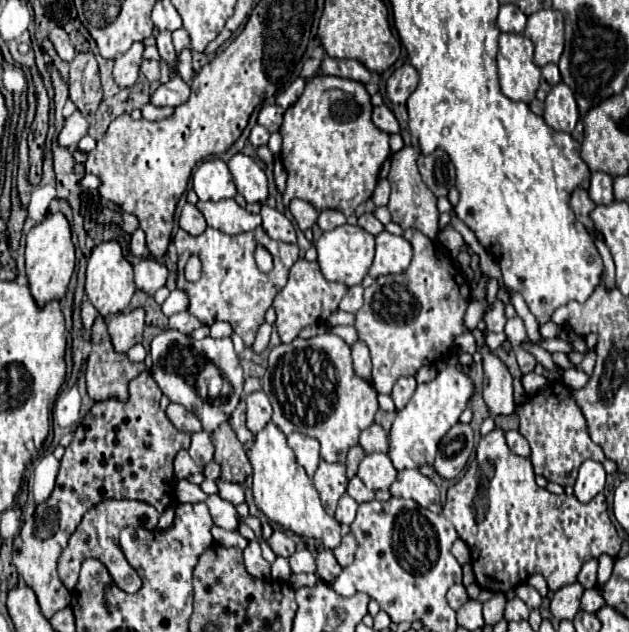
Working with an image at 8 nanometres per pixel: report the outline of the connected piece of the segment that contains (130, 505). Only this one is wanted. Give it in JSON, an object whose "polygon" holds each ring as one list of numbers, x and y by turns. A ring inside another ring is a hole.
{"polygon":[[106,499,102,503,98,503,94,509,90,509,84,517,82,517,82,523,78,525,78,529,72,533,66,549,62,551,60,559,58,559,58,575,60,575,60,581,64,583,64,587,68,591,74,589,74,585,78,583,78,575,80,575,80,565,86,557,94,557,94,559,100,559,112,579,116,581,116,585,126,591,126,593,136,593,140,589,140,577,138,573,130,573,132,569,128,567,124,571,124,567,128,565,126,563,126,557,122,557,122,549,118,545,118,535,124,527,144,527,144,529,154,529,158,525,158,519,160,519,160,513,144,503,144,501,116,501,116,499]]}

